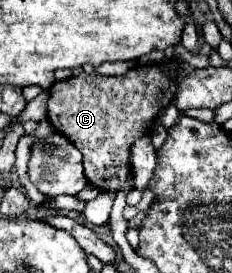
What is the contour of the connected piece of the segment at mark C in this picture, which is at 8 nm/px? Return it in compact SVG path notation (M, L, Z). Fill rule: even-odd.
M161 64L135 66L125 76L79 74L79 76L71 76L69 80L55 82L49 88L49 118L47 120L53 124L53 128L59 134L69 138L75 144L75 148L81 150L85 176L93 186L97 186L105 192L113 192L113 194L117 194L119 190L125 188L127 180L131 178L131 166L129 166L131 144L143 136L143 130L149 128L149 124L157 118L161 108L171 104L175 90L177 90L177 78L179 78L179 74L185 74L185 72L193 72L193 68L187 64L179 64L175 68L175 76L173 76L173 72L169 72Z

